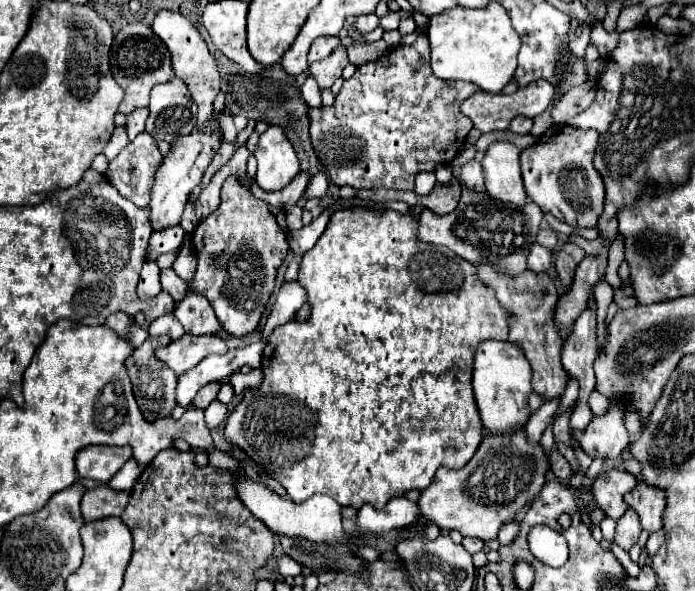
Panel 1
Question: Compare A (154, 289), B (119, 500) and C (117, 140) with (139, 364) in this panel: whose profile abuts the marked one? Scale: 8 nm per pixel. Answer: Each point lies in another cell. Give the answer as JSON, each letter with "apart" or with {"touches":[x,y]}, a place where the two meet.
{"A":"apart","B":"apart","C":"apart"}

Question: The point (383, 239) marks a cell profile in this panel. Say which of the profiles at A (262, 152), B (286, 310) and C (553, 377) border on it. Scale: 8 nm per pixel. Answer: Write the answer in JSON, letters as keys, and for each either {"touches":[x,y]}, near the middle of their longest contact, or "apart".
{"A":"apart","B":{"touches":[277,327]},"C":{"touches":[496,299]}}

